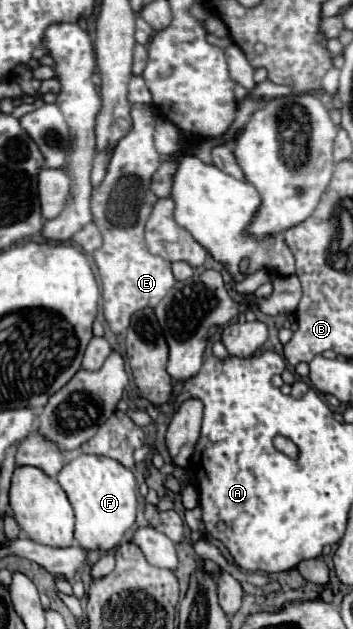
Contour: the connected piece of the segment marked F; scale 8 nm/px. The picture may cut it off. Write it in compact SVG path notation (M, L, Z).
M80 454L60 470L56 480L68 494L68 500L76 512L76 528L74 528L76 542L84 550L108 552L116 548L136 522L138 498L132 470L124 468L120 462L108 456Z

